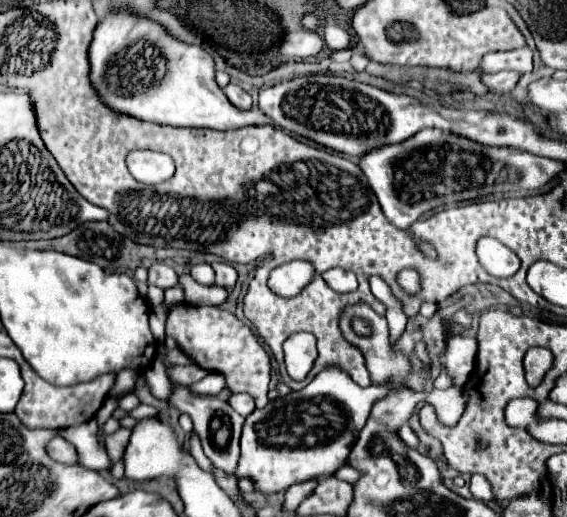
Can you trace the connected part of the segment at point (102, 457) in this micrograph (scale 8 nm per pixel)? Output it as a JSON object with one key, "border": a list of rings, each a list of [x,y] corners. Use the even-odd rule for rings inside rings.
{"border":[[[89,419],[87,423],[81,423],[77,427],[61,429],[61,437],[71,441],[79,453],[79,463],[89,469],[109,469],[109,457],[107,451],[99,445],[97,439],[97,423]]]}

